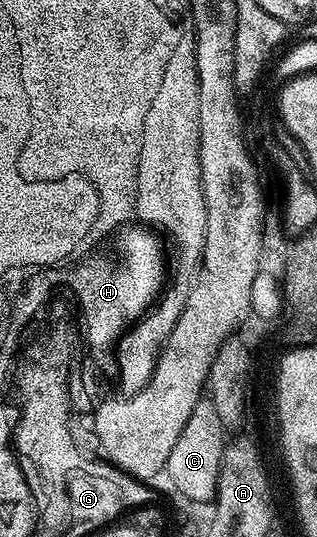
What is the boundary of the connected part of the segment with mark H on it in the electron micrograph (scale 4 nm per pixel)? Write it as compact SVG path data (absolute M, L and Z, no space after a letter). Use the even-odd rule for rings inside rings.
M135 224L124 229L114 242L114 258L106 258L100 262L78 266L74 272L78 289L81 291L82 301L85 303L84 320L88 337L91 339L96 355L104 356L109 353L108 342L116 340L125 331L126 325L135 323L145 315L161 295L168 278L168 264L164 260L164 248L159 239L161 237L149 227Z

